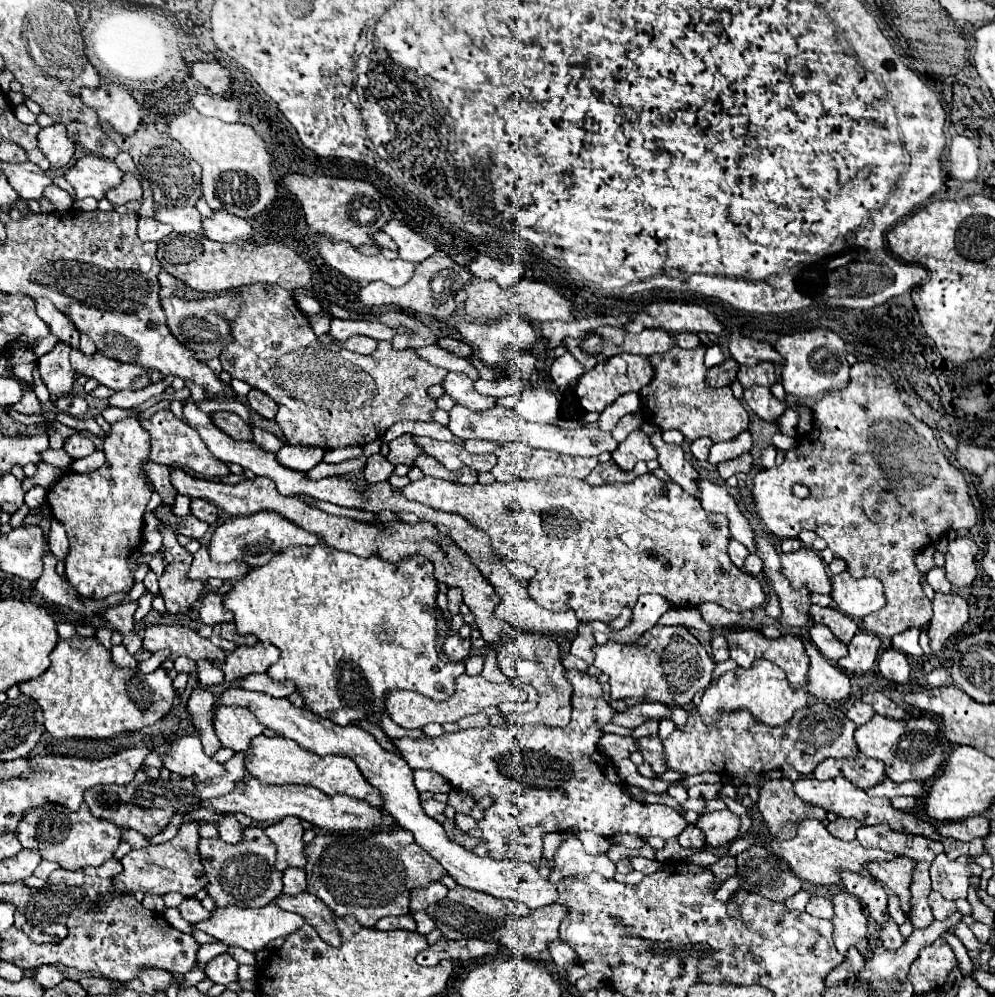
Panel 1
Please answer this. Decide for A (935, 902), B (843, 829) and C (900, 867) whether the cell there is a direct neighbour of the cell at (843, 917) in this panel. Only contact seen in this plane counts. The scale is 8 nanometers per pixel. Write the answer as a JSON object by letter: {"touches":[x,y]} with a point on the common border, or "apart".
{"A":"apart","B":"apart","C":"apart"}

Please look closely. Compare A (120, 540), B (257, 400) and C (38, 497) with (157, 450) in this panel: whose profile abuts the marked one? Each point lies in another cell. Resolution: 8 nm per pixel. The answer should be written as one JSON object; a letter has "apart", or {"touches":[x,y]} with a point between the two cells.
{"A":{"touches":[141,426]},"B":"apart","C":"apart"}

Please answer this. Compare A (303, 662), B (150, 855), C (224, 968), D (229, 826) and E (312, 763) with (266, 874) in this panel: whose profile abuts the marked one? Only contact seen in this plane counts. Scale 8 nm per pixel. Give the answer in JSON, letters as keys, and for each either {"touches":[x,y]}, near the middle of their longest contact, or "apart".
{"A":"apart","B":{"touches":[202,863]},"C":"apart","D":{"touches":[231,842]},"E":"apart"}

